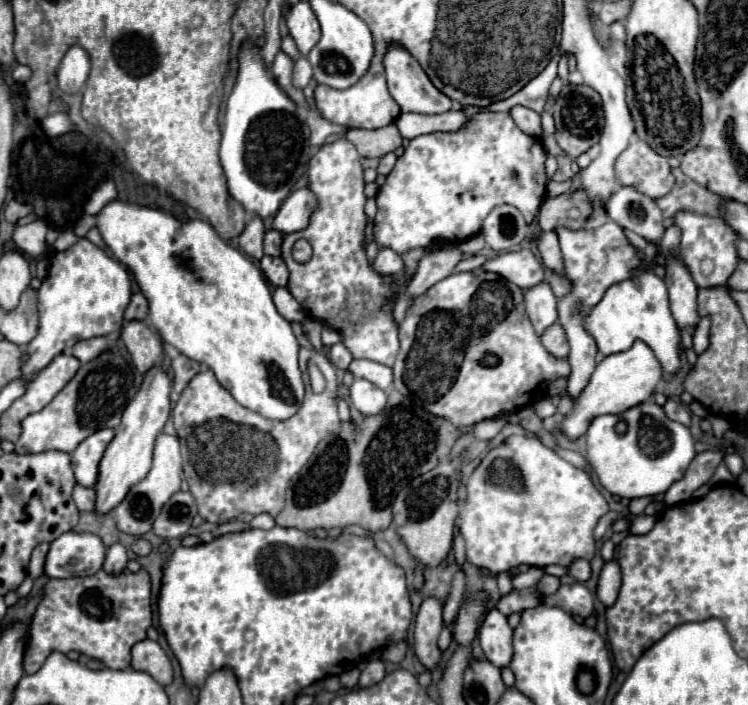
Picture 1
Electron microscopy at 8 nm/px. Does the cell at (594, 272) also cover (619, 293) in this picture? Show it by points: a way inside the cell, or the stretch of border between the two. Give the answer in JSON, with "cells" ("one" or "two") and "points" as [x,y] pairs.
{"cells":"two","points":[[594,308],[596,304],[600,303],[600,300],[602,300],[610,286],[638,277],[639,274]]}

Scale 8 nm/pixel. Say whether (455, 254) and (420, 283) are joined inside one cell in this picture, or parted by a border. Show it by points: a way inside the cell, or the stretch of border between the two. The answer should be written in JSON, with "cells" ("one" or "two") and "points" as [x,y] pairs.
{"cells":"one","points":[[427,283]]}

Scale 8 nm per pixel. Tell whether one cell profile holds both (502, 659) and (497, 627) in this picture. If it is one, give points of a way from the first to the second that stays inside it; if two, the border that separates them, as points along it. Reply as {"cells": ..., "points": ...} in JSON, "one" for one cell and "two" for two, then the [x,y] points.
{"cells":"one","points":[[503,643]]}

